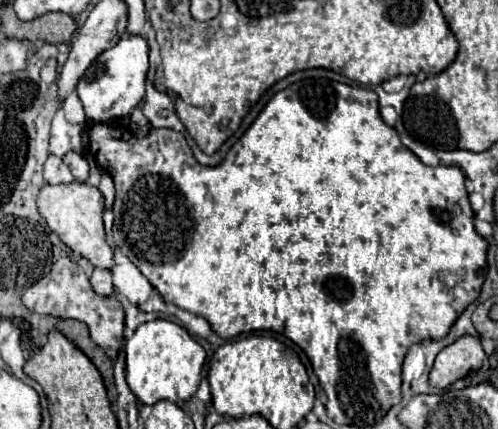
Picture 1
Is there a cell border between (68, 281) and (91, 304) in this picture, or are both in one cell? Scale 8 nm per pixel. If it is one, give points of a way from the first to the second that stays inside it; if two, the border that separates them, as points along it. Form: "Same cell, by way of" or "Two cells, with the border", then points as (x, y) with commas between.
Same cell, by way of (74, 298)

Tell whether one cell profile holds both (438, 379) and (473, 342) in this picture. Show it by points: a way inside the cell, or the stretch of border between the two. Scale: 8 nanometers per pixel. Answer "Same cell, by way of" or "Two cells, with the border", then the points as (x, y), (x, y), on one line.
Same cell, by way of (453, 357)

